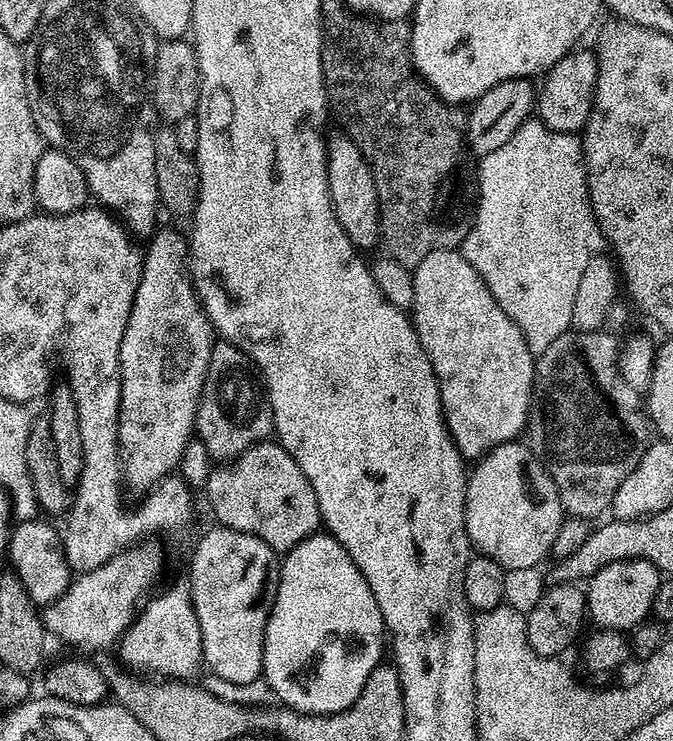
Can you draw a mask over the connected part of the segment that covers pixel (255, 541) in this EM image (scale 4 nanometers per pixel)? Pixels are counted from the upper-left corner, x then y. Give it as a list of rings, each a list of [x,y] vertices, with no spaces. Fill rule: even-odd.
[[[212,526],[192,552],[192,565],[188,568],[186,583],[194,610],[198,614],[198,626],[202,630],[202,654],[204,664],[211,675],[226,678],[230,682],[254,682],[261,679],[264,670],[264,635],[272,603],[276,601],[276,584],[280,580],[280,564],[262,538],[239,532],[233,528]]]

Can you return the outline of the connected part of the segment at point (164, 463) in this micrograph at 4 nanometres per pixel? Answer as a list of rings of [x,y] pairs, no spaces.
[[[157,227],[147,241],[148,252],[143,253],[144,265],[142,266],[142,278],[138,282],[138,290],[134,294],[134,306],[130,310],[130,318],[126,322],[126,334],[122,334],[120,343],[120,417],[118,418],[118,442],[120,443],[120,467],[122,469],[122,480],[139,494],[147,494],[167,476],[173,475],[180,467],[182,450],[186,450],[186,442],[193,439],[196,427],[196,411],[200,405],[200,395],[206,382],[208,363],[214,343],[214,329],[208,315],[204,313],[204,307],[196,296],[196,286],[188,274],[188,238],[182,231],[176,228]]]

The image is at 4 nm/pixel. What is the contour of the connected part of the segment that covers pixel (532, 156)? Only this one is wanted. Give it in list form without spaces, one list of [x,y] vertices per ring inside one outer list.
[[[529,118],[494,154],[478,160],[476,220],[462,245],[465,258],[478,270],[490,294],[522,330],[533,353],[539,354],[572,328],[574,293],[590,258],[605,251],[606,241],[588,201],[588,175],[584,169],[584,145],[579,135],[555,132],[538,118]]]

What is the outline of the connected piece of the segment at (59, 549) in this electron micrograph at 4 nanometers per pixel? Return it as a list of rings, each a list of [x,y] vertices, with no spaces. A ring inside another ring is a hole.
[[[44,518],[34,520],[21,520],[11,529],[8,538],[6,559],[9,560],[11,571],[26,586],[26,594],[38,606],[47,606],[67,590],[74,579],[74,573],[68,567],[68,559],[64,553],[64,542],[61,533],[55,532],[49,521]],[[17,527],[17,528],[16,528]]]

